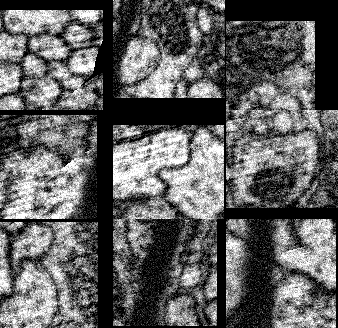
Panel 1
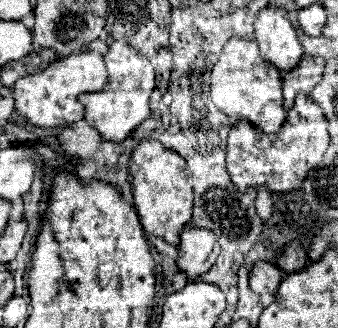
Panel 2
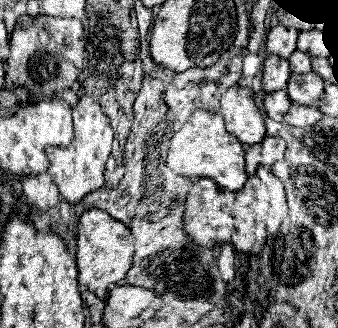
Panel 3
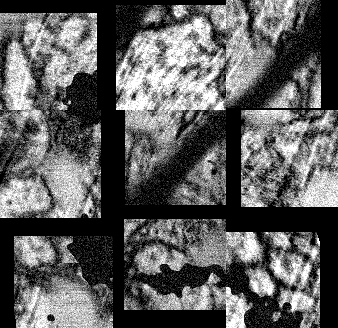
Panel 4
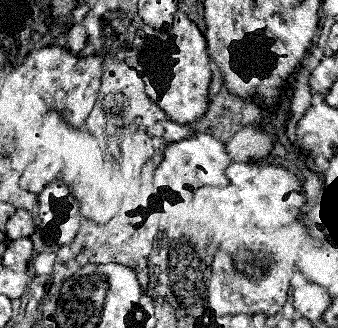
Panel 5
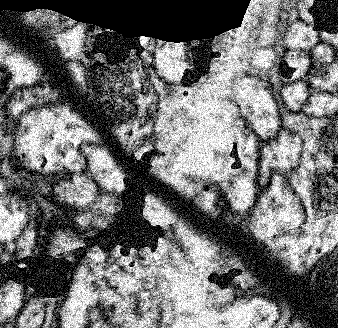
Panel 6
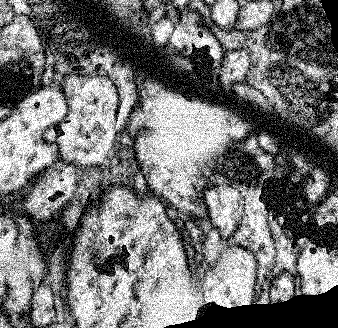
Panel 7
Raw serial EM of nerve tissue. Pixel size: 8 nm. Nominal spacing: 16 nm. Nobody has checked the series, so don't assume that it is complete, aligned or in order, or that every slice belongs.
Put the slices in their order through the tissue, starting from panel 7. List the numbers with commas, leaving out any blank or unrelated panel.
7, 1, 5, 6, 2, 3, 4

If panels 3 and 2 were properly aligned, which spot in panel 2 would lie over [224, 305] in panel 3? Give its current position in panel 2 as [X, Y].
[264, 241]

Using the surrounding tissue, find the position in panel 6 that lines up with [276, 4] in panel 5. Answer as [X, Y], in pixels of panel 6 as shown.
[109, 319]

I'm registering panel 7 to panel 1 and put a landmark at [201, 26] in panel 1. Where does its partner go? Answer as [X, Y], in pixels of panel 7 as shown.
[268, 151]

